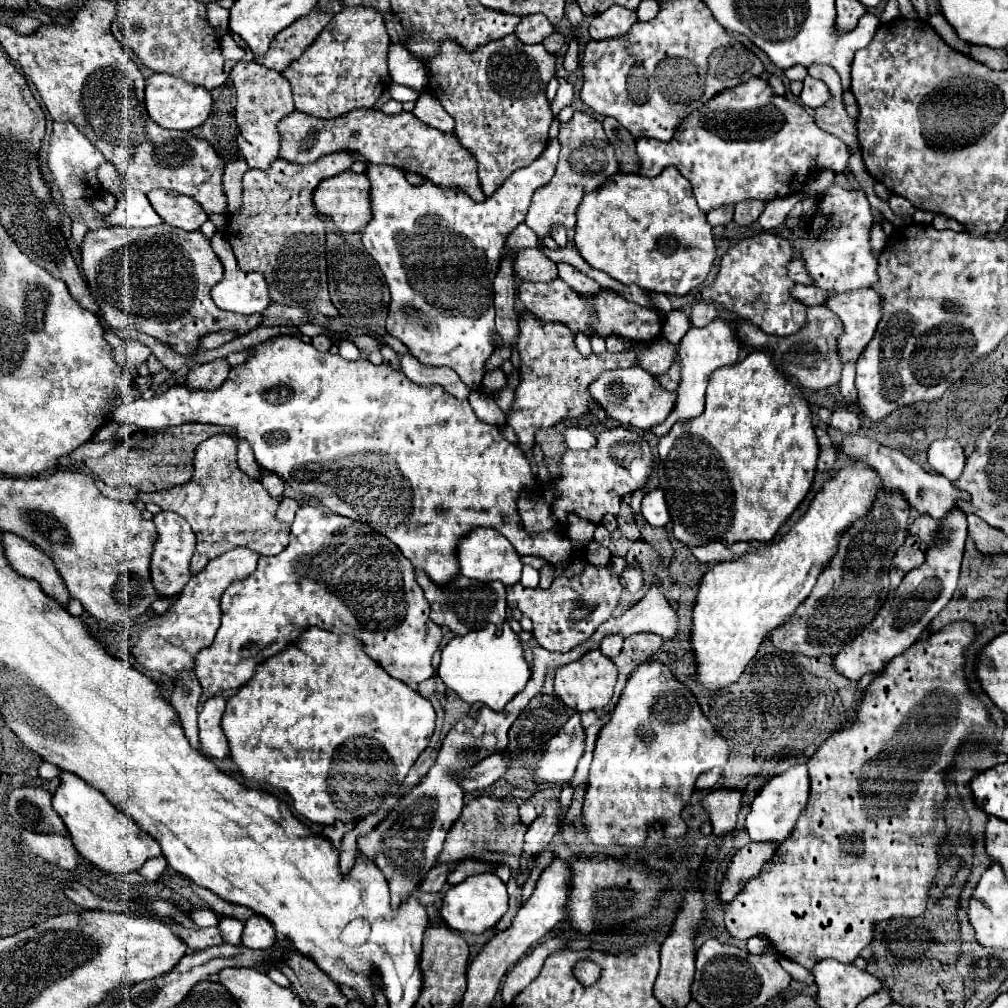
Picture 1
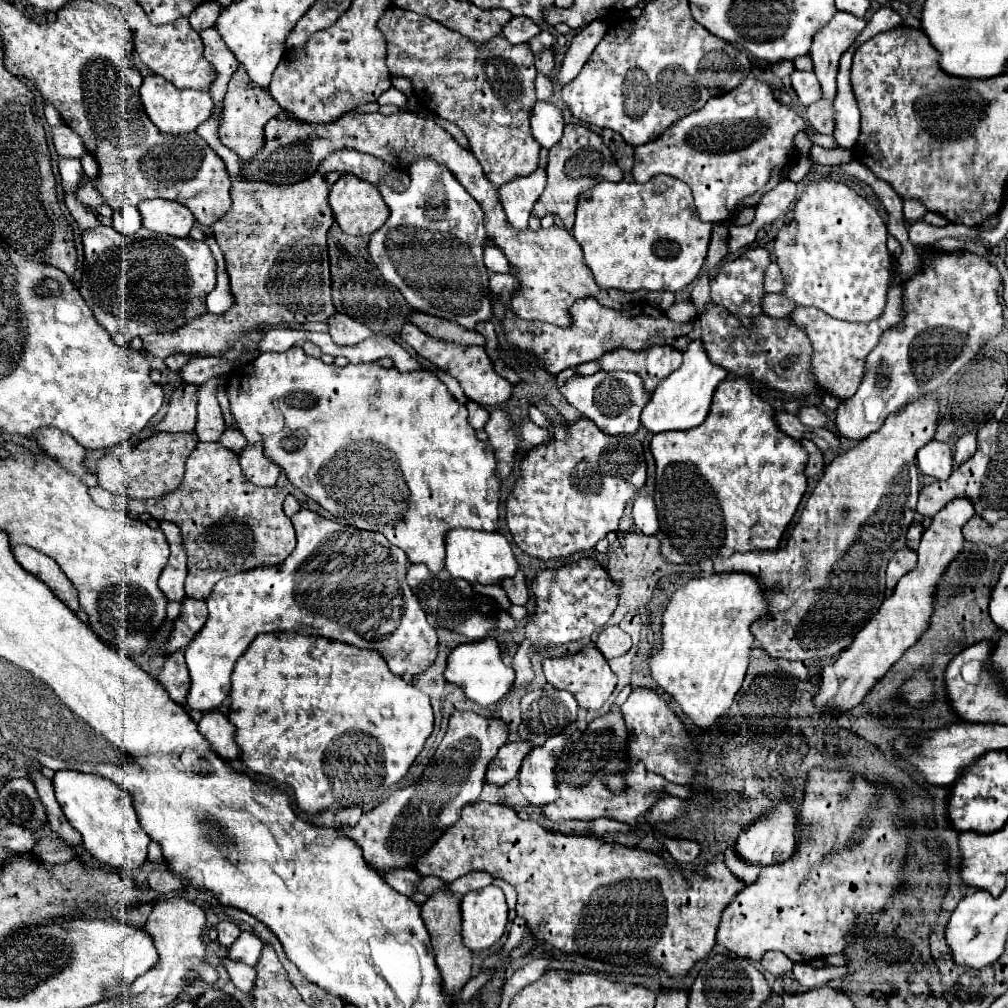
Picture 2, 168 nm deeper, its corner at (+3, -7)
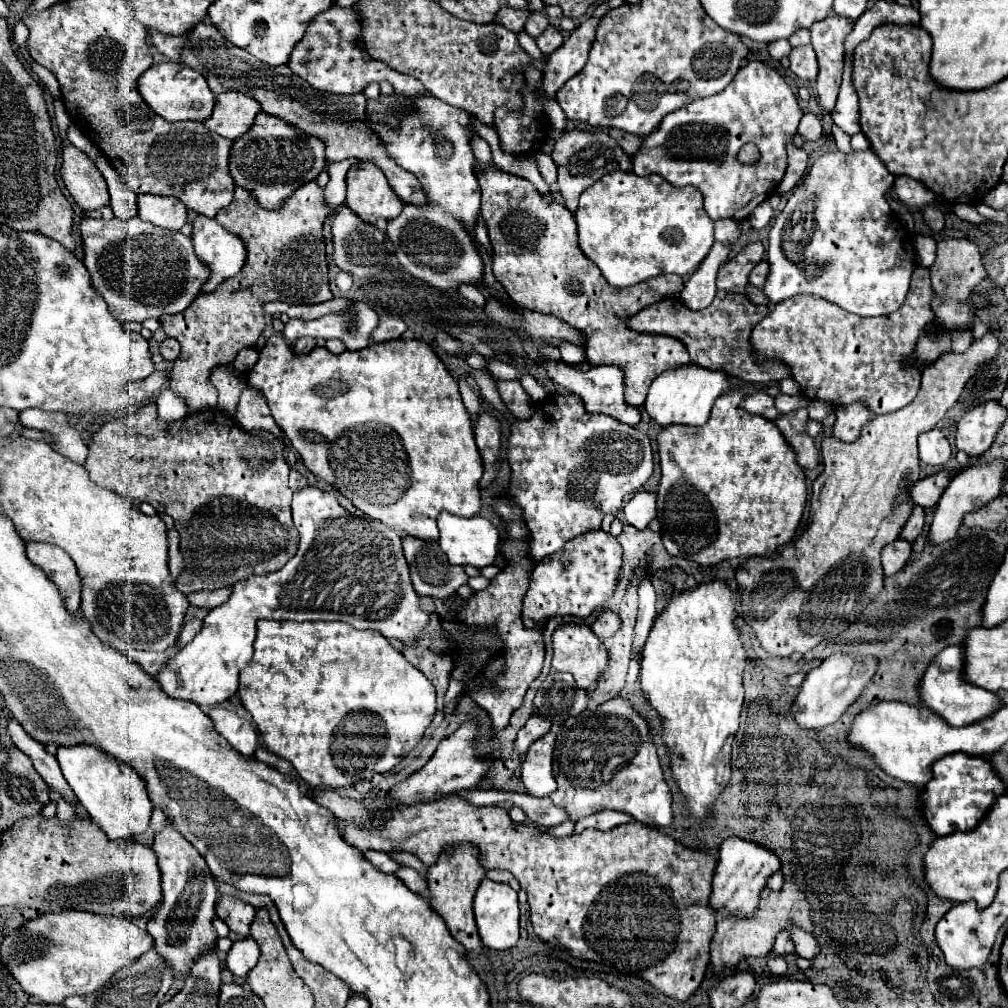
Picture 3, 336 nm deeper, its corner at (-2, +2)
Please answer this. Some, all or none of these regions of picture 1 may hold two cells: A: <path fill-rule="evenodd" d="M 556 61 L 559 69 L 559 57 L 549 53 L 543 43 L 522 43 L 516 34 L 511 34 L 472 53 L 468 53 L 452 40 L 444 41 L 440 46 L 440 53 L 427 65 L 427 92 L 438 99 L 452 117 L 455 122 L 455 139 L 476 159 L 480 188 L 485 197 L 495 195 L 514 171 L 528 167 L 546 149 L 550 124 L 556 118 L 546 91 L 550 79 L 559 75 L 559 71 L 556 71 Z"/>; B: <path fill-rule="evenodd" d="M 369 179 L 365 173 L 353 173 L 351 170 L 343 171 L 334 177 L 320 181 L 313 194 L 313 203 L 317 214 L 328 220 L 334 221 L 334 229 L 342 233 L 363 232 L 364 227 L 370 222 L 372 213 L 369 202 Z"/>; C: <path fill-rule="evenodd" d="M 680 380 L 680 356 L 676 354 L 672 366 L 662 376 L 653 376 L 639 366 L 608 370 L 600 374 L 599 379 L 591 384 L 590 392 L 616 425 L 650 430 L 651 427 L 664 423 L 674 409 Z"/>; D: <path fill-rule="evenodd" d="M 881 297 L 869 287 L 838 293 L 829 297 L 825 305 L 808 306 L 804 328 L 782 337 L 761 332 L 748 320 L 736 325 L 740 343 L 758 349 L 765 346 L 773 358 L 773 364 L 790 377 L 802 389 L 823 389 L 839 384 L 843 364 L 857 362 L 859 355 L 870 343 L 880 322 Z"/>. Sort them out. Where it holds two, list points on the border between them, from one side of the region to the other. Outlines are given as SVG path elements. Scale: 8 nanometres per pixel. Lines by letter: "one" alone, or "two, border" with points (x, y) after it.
A: one
B: one
C: two, border (655, 376), (655, 380), (663, 388), (676, 392)
D: two, border (824, 305), (839, 318), (843, 325), (843, 332), (837, 339), (837, 348), (842, 364)

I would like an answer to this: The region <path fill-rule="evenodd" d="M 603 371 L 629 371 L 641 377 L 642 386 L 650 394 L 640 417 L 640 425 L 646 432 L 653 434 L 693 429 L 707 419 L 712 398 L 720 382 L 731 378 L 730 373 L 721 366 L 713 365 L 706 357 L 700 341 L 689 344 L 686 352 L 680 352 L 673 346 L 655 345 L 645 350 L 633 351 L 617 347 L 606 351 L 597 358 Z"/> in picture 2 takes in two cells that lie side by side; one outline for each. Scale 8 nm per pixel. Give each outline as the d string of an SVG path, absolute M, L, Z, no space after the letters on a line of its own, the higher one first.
M700 341L691 342L686 352L682 353L681 367L659 382L642 410L640 425L646 432L656 435L700 426L708 417L716 388L720 386L720 382L731 378L730 373L726 373L721 366L713 365L713 362L709 361Z
M655 345L633 351L617 347L597 358L603 371L629 371L641 377L642 386L653 392L659 382L681 367L683 353L673 346Z

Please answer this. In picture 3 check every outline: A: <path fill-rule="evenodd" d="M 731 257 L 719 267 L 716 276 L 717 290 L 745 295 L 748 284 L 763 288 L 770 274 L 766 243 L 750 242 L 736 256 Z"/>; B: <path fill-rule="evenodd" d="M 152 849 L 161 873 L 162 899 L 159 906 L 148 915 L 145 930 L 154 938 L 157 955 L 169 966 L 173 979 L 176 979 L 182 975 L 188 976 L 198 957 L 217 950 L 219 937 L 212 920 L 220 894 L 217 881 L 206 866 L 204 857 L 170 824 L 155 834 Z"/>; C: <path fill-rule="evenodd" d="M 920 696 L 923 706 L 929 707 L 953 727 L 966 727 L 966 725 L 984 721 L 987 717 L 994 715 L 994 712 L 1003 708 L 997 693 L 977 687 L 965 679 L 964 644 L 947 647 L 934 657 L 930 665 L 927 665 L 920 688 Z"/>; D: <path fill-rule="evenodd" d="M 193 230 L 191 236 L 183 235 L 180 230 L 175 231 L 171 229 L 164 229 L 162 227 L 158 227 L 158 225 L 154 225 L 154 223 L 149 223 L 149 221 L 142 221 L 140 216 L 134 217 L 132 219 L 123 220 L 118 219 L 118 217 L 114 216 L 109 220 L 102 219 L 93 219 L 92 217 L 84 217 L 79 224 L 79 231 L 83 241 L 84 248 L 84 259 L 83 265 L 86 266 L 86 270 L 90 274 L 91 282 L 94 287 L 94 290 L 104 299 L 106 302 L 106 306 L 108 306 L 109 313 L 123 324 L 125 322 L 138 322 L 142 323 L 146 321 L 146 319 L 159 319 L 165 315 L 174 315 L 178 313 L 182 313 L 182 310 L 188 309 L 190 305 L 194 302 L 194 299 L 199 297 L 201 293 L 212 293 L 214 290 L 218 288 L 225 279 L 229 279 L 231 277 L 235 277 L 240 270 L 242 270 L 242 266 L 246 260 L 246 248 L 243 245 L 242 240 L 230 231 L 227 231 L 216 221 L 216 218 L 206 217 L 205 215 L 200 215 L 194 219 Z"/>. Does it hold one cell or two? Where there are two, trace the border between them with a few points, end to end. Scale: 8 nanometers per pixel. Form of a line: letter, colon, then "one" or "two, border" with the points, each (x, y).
A: two, border (765, 258), (750, 271), (748, 276), (749, 283)
B: one
C: one
D: two, border (191, 236), (193, 251), (210, 273), (202, 284), (201, 292)

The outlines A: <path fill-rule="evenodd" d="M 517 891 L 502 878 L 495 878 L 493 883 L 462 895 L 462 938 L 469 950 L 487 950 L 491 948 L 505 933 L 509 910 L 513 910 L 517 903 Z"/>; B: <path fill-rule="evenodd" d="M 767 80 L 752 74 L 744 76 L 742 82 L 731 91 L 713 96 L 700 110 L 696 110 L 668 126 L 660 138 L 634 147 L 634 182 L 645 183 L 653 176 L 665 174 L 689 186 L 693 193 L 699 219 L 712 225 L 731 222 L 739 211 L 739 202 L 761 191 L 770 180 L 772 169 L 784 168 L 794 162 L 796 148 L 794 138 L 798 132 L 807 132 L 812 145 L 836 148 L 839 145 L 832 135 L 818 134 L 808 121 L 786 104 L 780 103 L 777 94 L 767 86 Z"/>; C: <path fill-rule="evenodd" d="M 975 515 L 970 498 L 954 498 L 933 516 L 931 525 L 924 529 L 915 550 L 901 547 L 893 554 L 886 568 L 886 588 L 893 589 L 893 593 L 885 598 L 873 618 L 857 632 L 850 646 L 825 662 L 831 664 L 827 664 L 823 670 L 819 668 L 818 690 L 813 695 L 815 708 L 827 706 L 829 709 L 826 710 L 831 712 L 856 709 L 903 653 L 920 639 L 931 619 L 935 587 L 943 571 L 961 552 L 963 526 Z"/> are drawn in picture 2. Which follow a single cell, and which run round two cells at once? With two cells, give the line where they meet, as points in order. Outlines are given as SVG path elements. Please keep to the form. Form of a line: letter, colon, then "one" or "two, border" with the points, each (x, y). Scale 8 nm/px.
A: two, border (491, 883), (502, 891), (506, 906), (509, 909)
B: one
C: two, border (915, 550), (916, 563), (898, 580), (894, 589)

